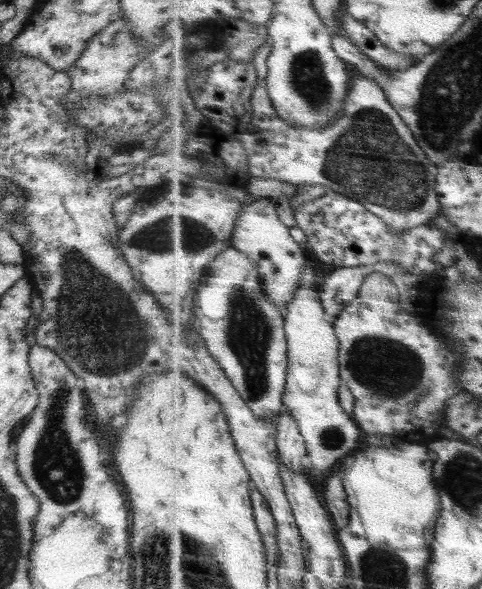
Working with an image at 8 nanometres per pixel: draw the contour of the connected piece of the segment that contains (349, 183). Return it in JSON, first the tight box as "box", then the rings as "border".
{"box":[235,37,442,231],"border":[[[271,37],[268,39],[268,42],[263,47],[261,47],[259,51],[257,51],[255,64],[256,68],[258,69],[260,78],[257,82],[256,88],[254,89],[252,97],[254,113],[256,114],[255,129],[249,132],[237,134],[235,140],[236,143],[241,143],[247,148],[248,154],[250,155],[251,175],[266,179],[279,179],[293,185],[311,184],[331,187],[332,190],[336,191],[337,193],[352,196],[353,199],[358,199],[361,203],[366,204],[369,208],[369,211],[372,211],[373,213],[375,213],[375,215],[381,216],[381,219],[384,219],[388,223],[388,226],[392,228],[392,231],[406,231],[413,229],[414,227],[429,224],[431,223],[431,221],[433,221],[433,219],[441,214],[442,203],[440,200],[440,192],[437,191],[438,175],[440,174],[439,165],[428,158],[428,155],[427,153],[425,153],[424,148],[420,146],[420,143],[417,141],[416,136],[412,133],[412,128],[408,126],[408,123],[403,119],[403,116],[400,114],[400,112],[397,111],[397,108],[391,105],[389,95],[384,91],[384,88],[380,86],[380,83],[376,82],[376,79],[362,74],[360,74],[359,78],[353,79],[351,92],[346,99],[345,115],[343,115],[343,117],[341,117],[340,115],[340,118],[336,119],[336,121],[334,121],[334,123],[331,123],[331,125],[321,128],[297,127],[293,123],[288,123],[287,119],[283,119],[280,116],[280,113],[276,110],[276,104],[273,103],[273,98],[270,95],[267,87],[269,73],[268,60],[269,57],[273,55],[273,51],[274,41]]]}

